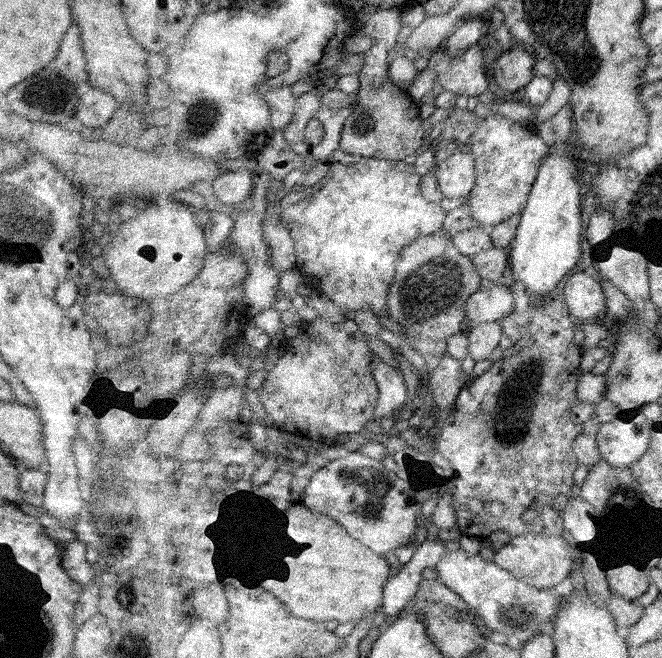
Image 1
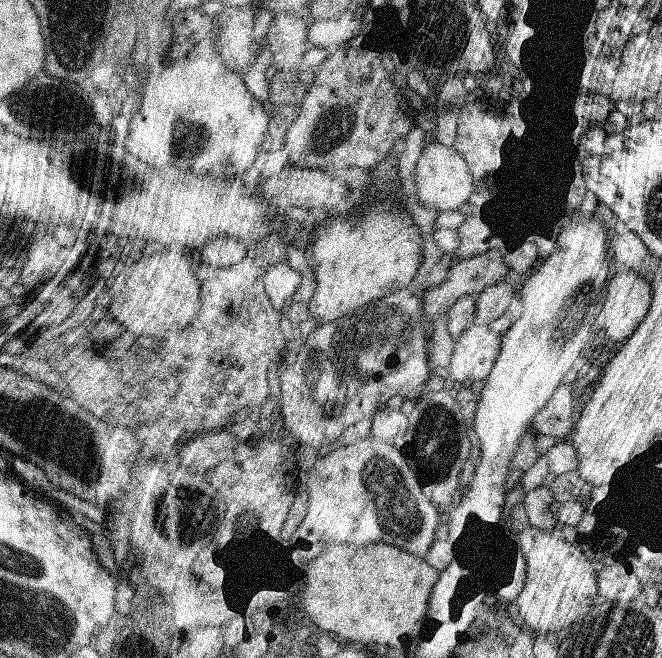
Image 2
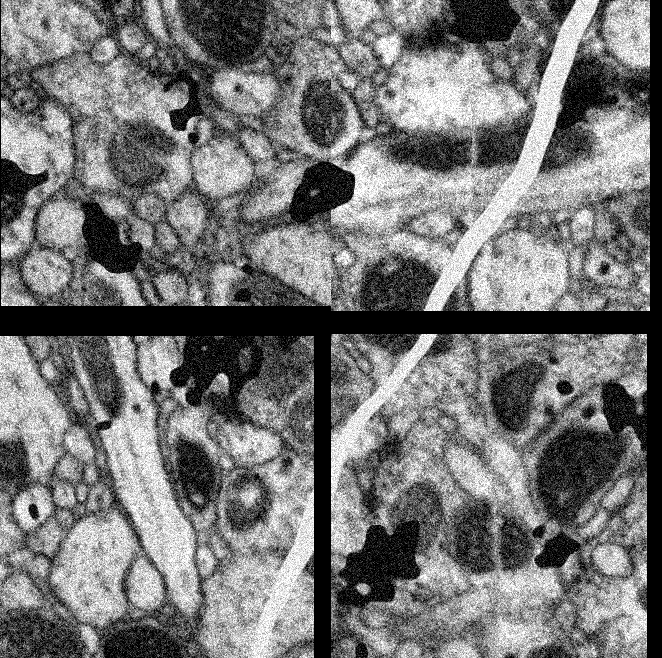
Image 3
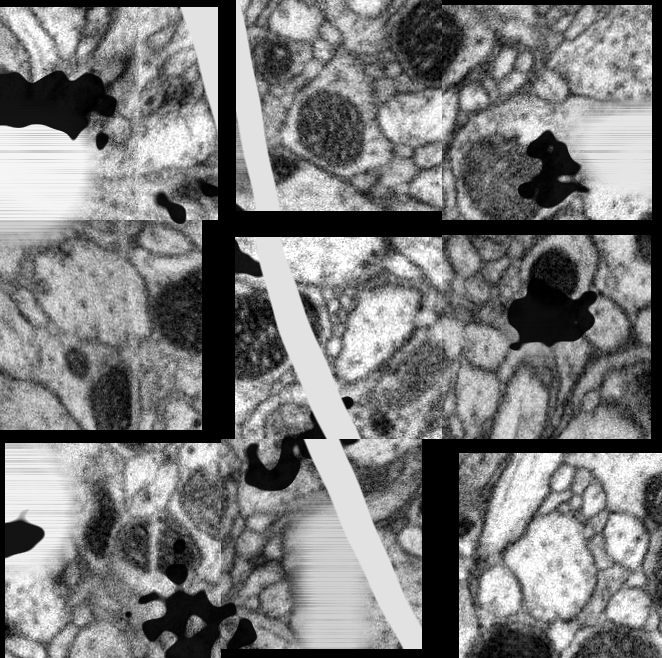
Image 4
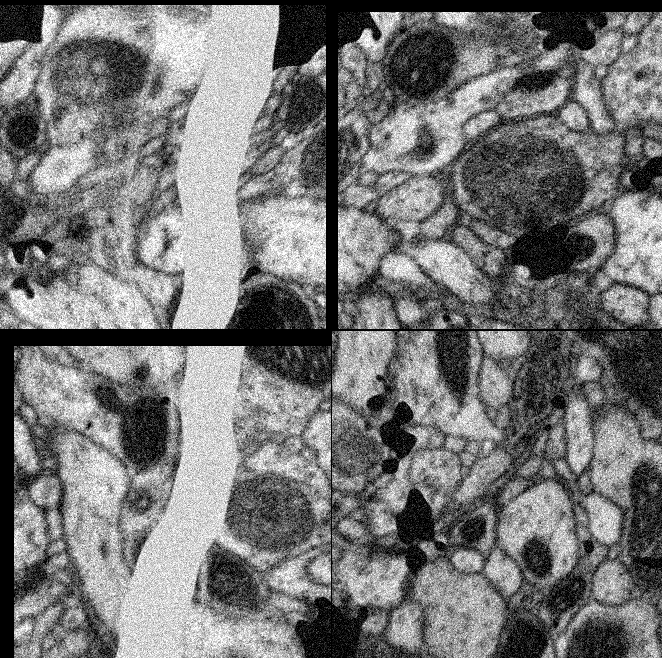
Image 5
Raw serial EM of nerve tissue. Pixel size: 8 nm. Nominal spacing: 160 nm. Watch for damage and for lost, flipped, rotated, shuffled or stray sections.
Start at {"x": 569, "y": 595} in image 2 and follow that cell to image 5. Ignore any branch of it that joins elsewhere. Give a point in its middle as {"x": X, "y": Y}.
{"x": 538, "y": 526}

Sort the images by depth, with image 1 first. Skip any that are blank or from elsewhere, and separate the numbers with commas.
1, 2, 3, 4, 5

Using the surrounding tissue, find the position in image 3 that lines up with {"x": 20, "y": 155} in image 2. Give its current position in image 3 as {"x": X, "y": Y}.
{"x": 645, "y": 124}

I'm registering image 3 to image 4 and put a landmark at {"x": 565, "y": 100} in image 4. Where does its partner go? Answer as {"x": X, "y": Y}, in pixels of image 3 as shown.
{"x": 90, "y": 73}

